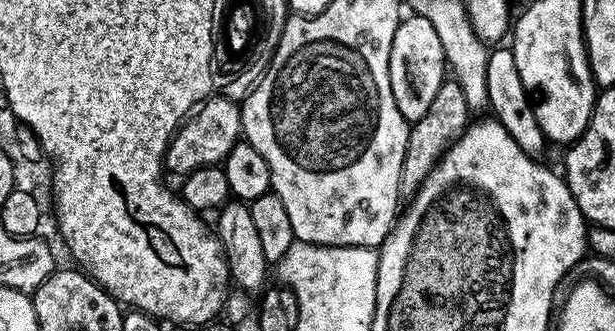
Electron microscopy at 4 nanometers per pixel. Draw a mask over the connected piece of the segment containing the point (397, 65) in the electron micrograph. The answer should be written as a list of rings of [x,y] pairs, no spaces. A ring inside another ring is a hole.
[[[405,16],[394,31],[394,43],[390,47],[390,87],[394,91],[394,103],[398,103],[398,111],[402,111],[409,123],[422,119],[445,79],[446,62],[442,43],[438,43],[438,35],[430,19]]]

